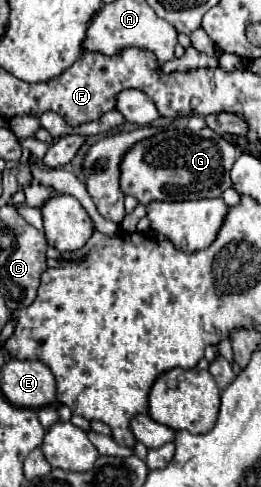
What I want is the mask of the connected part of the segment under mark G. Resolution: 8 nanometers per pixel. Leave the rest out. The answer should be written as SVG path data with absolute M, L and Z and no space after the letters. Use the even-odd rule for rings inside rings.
M204 127L198 133L192 133L188 129L174 131L174 133L158 133L154 137L148 137L140 143L136 143L126 155L120 165L120 187L126 195L134 195L142 205L148 205L148 201L184 201L184 199L204 199L204 197L220 197L228 187L232 187L230 181L230 169L238 157L238 149L228 143L222 135L216 131Z

